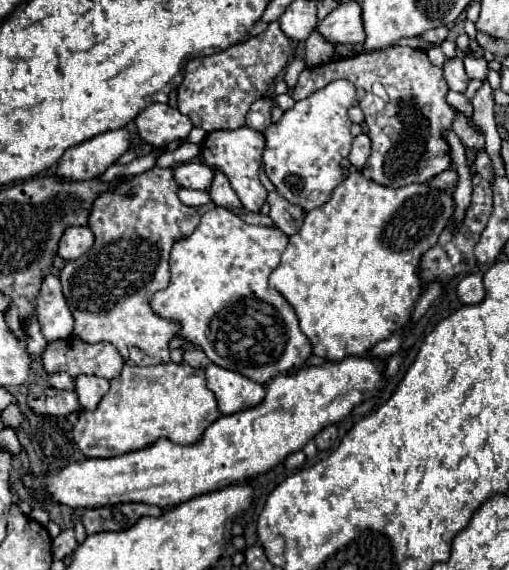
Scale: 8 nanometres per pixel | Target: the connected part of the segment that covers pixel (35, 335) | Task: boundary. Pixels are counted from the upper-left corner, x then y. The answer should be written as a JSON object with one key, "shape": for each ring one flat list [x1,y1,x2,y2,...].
{"shape":[[31,322,31,328,29,328,29,336,31,338,29,338,29,344,27,344,27,352,31,356,41,356,43,350,45,350,45,346,47,346,47,340,43,338,39,326,33,324,33,322]]}

